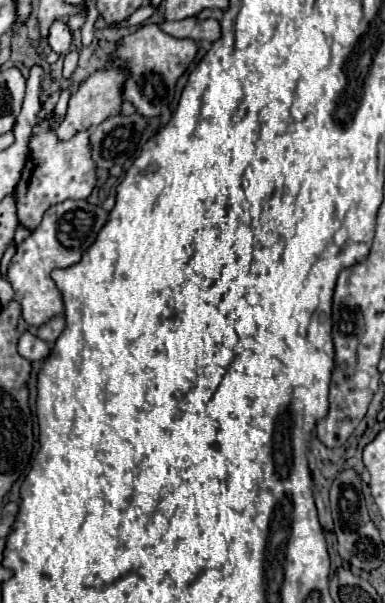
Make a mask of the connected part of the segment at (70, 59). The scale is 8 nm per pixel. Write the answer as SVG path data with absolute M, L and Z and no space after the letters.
M78 51L69 52L65 55L64 65L63 65L63 76L71 77L74 68L77 66L79 59Z

